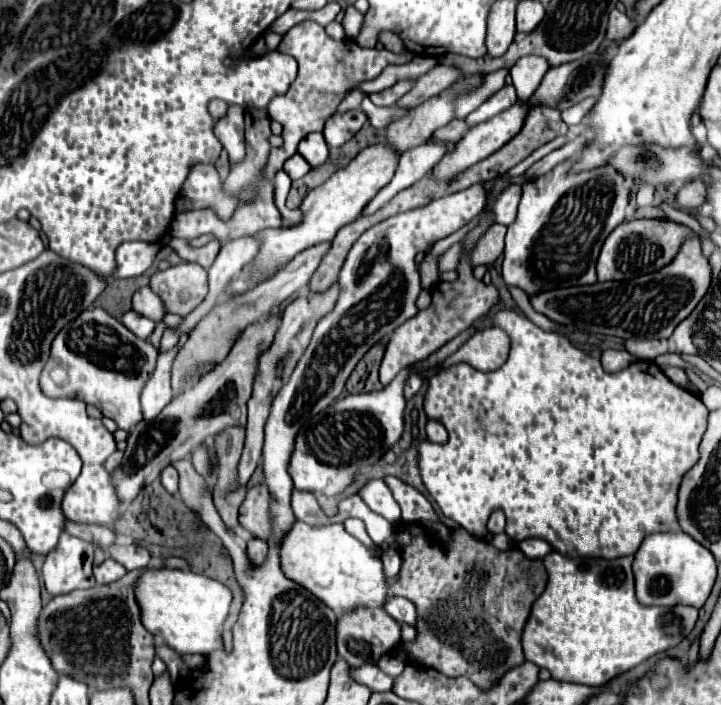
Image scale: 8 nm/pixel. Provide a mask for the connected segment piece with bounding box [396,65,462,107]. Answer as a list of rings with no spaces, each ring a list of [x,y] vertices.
[[[436,65],[428,73],[424,73],[420,79],[416,79],[414,87],[396,103],[398,107],[416,107],[430,99],[432,95],[442,93],[446,87],[456,83],[462,75],[458,75],[456,67],[450,65]]]

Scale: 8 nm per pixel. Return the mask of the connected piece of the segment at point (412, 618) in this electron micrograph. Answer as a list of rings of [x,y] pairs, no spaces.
[[[390,597],[384,603],[384,611],[394,617],[398,623],[408,623],[414,625],[416,623],[416,609],[414,603],[404,599],[404,597]]]

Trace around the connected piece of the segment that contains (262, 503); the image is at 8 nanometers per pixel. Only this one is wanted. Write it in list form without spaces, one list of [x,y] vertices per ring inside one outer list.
[[[256,485],[248,489],[244,503],[240,505],[238,523],[250,531],[252,537],[270,541],[272,519],[270,519],[270,491],[266,485]]]

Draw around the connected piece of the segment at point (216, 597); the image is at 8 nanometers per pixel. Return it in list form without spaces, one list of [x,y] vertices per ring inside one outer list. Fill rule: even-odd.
[[[162,567],[162,571],[146,569],[138,587],[134,587],[134,593],[138,595],[138,607],[142,607],[142,625],[178,655],[206,655],[220,649],[222,623],[226,621],[232,603],[232,593],[222,583],[192,571]]]

